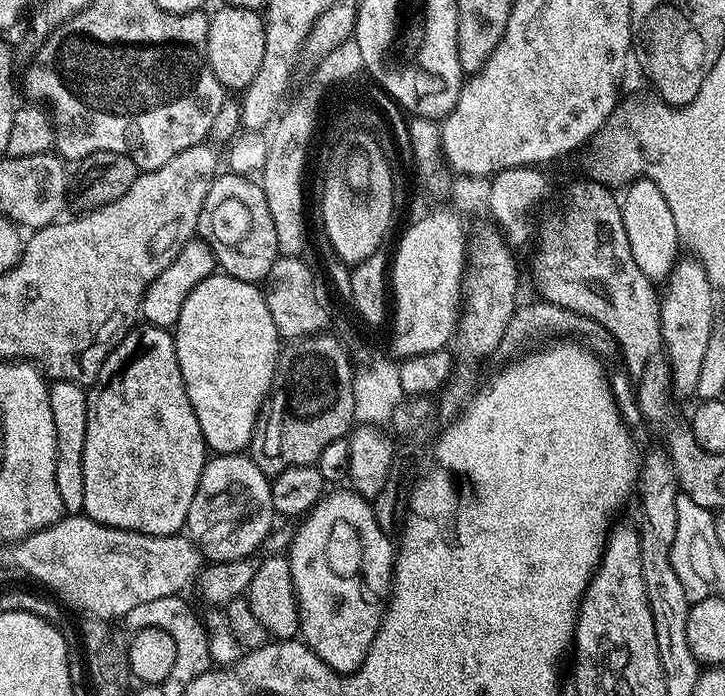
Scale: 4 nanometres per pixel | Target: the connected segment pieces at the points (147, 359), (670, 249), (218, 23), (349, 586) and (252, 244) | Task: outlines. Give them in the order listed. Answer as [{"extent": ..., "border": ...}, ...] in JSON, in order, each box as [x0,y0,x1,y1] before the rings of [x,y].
[{"extent":[83,322,206,536],"border":[[[147,322],[131,328],[96,375],[94,391],[96,396],[94,392],[90,400],[92,417],[86,426],[83,515],[122,531],[152,536],[177,535],[185,527],[190,502],[202,478],[206,445],[202,426],[198,426],[194,406],[190,406],[190,398],[186,394],[173,333]]]},{"extent":[621,177,680,282],"border":[[[640,177],[633,181],[621,199],[623,210],[623,225],[630,243],[630,252],[634,262],[642,273],[653,282],[665,281],[672,272],[672,268],[679,257],[678,242],[680,235],[674,223],[674,216],[666,198],[662,197],[661,190],[650,179]]]},{"extent":[208,6,266,90],"border":[[[232,6],[211,13],[208,22],[208,64],[225,89],[243,90],[254,82],[262,54],[266,51],[266,30],[263,15],[255,8]]]},{"extent":[288,490,394,674],"border":[[[332,490],[307,513],[304,525],[297,529],[290,545],[288,561],[295,578],[296,594],[300,601],[300,631],[305,644],[335,672],[351,674],[364,664],[366,654],[384,620],[386,589],[392,583],[394,544],[387,531],[376,521],[373,505],[358,493]]]},{"extent":[196,171,280,285],"border":[[[225,171],[212,181],[198,214],[196,236],[208,244],[219,271],[247,284],[259,285],[267,280],[270,266],[280,255],[274,218],[266,206],[266,194],[255,179]]]}]

